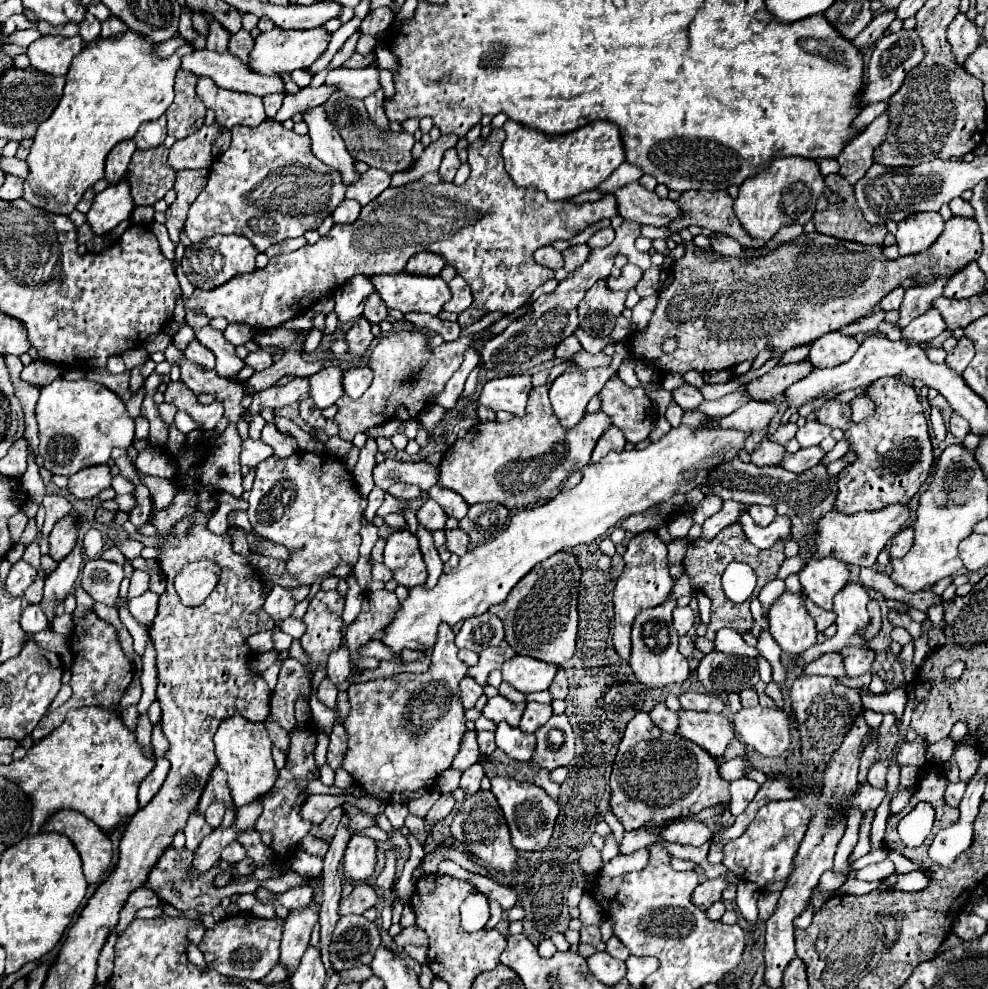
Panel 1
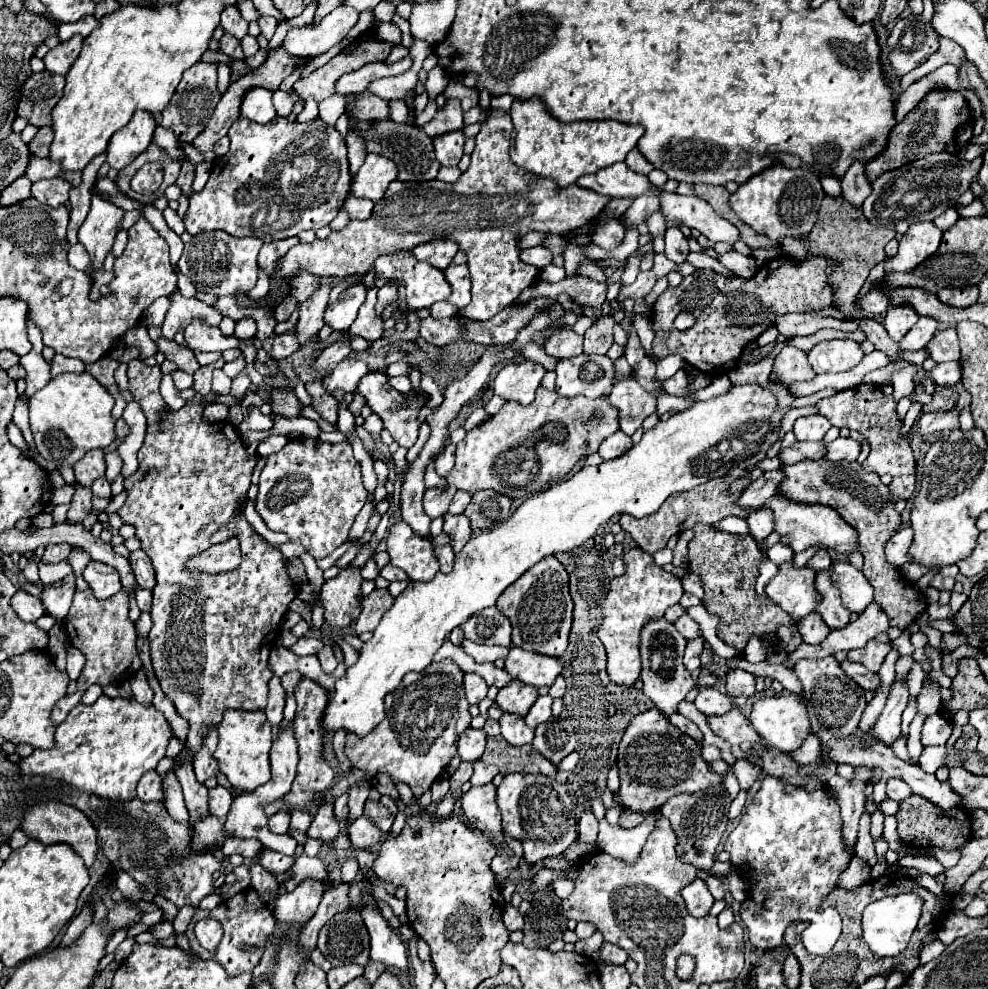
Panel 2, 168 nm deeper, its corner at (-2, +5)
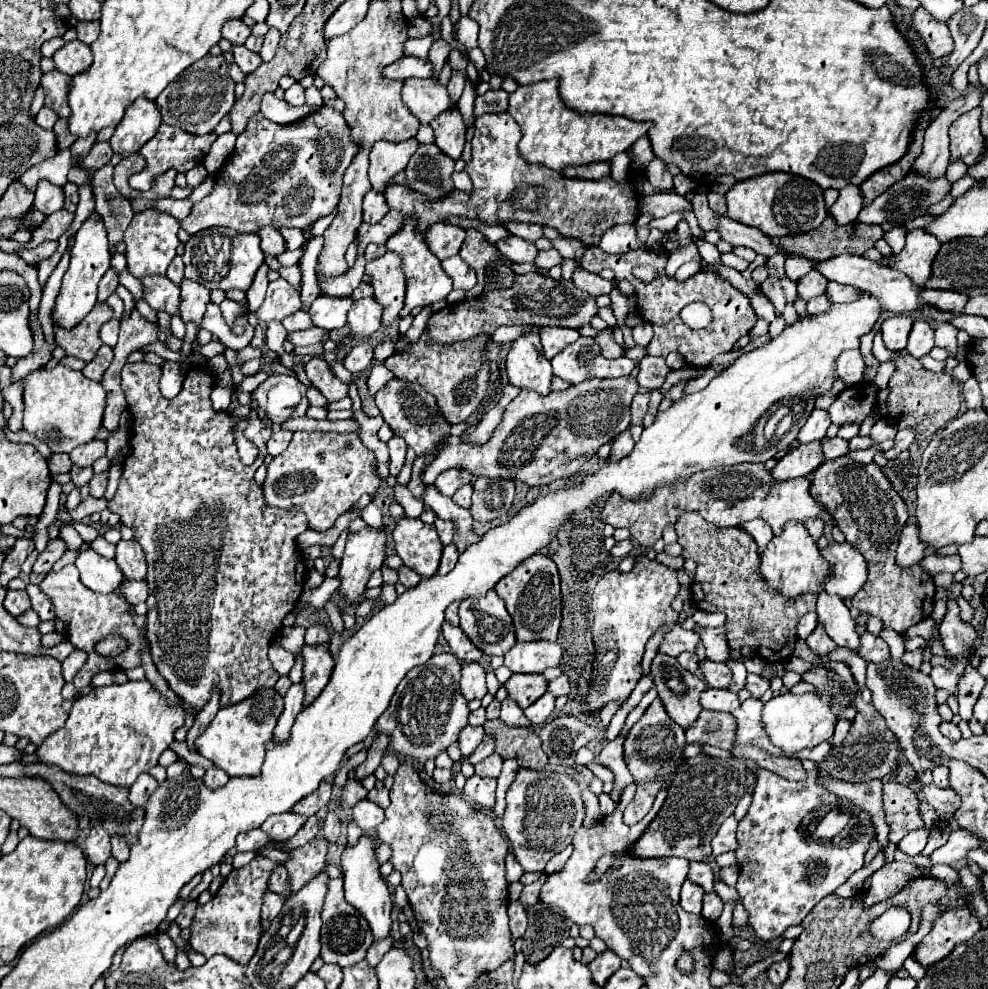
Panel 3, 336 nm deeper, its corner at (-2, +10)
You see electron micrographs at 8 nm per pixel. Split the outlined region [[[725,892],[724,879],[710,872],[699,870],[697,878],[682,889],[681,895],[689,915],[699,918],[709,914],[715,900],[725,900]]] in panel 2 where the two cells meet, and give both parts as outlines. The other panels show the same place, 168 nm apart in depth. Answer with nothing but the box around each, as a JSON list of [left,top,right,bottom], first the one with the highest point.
[[697,870,726,900],[681,878,715,918]]

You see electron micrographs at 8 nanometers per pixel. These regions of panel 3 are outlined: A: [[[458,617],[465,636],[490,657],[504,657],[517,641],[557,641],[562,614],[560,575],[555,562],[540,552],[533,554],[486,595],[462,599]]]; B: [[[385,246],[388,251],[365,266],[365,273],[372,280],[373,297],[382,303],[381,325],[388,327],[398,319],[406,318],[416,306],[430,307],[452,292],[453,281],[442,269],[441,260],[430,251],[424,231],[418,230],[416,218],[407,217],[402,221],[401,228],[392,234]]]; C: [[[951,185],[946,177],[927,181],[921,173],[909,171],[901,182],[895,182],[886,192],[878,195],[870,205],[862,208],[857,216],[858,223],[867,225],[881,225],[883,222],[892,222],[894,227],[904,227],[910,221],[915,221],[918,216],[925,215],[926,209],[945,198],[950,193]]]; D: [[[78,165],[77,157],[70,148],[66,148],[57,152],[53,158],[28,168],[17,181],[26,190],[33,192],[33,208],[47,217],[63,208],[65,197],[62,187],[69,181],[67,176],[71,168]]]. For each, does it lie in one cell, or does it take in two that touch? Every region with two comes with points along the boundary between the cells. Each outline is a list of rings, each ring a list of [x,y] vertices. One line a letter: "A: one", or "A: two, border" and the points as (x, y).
A: two, border (494, 589), (495, 593), (504, 602), (513, 623), (517, 640)
B: two, border (388, 251), (393, 250), (401, 259), (405, 278), (404, 304), (398, 312), (399, 318)
C: one
D: two, border (61, 187), (42, 178), (37, 183), (34, 192)

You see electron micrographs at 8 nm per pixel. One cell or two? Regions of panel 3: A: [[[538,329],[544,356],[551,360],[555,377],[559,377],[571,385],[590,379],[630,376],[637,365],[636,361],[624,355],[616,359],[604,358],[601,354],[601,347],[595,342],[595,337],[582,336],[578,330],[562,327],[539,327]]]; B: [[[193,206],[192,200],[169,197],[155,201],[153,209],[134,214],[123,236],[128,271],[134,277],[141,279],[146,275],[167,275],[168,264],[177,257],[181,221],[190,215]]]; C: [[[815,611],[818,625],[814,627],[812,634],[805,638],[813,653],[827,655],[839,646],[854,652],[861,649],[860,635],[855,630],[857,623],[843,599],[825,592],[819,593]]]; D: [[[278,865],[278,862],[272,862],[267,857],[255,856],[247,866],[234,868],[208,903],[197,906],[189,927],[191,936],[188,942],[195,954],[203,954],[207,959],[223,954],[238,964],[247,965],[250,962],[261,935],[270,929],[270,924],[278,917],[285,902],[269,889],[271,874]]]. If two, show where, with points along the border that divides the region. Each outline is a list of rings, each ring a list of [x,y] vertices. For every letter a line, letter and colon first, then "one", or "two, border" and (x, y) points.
A: two, border (580, 337), (566, 345), (550, 359)
B: two, border (153, 209), (157, 208), (169, 212), (180, 221)
C: two, border (819, 621), (823, 624), (827, 635), (837, 646)
D: two, border (268, 888), (263, 893), (260, 906), (260, 925), (263, 932)

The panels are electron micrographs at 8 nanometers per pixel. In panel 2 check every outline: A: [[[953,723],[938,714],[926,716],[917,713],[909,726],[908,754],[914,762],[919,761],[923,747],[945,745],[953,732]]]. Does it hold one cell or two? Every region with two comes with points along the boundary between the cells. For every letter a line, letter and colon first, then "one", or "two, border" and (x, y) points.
A: two, border (927, 717), (920, 728), (920, 742), (924, 746)

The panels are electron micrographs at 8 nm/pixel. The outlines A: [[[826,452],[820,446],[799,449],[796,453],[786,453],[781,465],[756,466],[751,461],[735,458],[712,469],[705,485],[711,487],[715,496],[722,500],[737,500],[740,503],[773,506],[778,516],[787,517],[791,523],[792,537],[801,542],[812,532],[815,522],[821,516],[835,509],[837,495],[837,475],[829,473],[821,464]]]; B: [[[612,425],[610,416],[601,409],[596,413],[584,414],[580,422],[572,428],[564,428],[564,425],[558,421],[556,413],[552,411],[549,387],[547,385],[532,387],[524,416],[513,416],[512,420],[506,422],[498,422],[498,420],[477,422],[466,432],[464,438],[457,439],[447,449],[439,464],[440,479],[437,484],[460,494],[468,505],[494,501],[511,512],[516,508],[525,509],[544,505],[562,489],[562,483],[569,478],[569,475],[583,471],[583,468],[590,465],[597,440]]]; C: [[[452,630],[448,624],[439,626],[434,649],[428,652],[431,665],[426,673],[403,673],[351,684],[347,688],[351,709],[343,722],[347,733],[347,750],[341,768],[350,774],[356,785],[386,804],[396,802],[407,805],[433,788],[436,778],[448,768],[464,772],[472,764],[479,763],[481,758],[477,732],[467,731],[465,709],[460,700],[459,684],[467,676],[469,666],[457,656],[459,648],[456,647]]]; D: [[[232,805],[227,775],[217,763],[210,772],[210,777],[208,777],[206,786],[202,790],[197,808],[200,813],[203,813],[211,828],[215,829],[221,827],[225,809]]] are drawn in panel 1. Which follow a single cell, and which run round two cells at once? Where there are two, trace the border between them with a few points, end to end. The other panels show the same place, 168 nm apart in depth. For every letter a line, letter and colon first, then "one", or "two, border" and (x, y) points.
A: two, border (820, 464), (818, 463), (800, 472), (780, 465)
B: one
C: two, border (467, 731), (460, 738), (458, 750), (452, 760), (451, 767)
D: two, border (227, 805), (217, 800), (202, 812)

